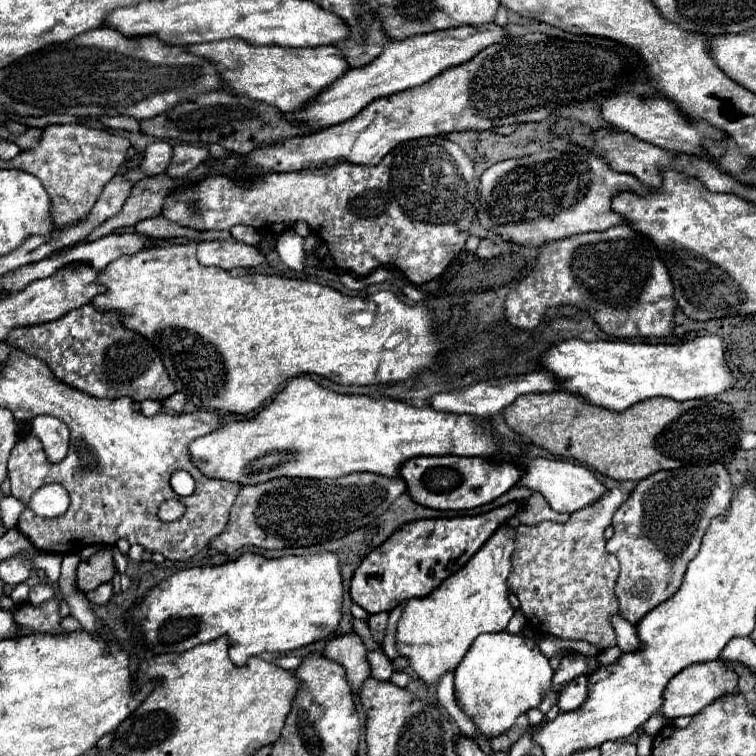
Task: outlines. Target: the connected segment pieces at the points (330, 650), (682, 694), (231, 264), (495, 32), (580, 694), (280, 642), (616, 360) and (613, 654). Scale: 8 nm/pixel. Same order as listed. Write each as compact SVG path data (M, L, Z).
M356 633L344 635L344 637L334 637L332 641L328 641L324 655L336 663L342 663L348 685L350 685L352 693L358 695L360 687L362 687L362 679L370 677L370 667L366 663L366 649L364 649L362 639Z
M710 661L710 663L696 663L686 669L682 669L676 677L670 679L664 691L664 705L662 713L668 719L684 717L684 715L696 715L716 699L724 695L734 695L738 691L738 673L728 667L724 661Z
M236 239L228 241L202 241L198 243L198 261L202 265L214 265L220 269L234 269L234 267L254 267L266 263L264 255L258 247L240 243Z
M486 23L478 27L462 25L454 29L434 31L434 33L422 33L412 35L402 41L390 41L386 45L386 51L374 59L374 63L368 63L366 67L350 69L322 99L314 99L306 111L298 111L298 119L314 119L314 123L326 123L326 127L332 127L334 123L342 123L352 119L356 113L360 113L370 101L394 95L398 91L406 91L412 87L420 87L428 83L430 79L438 77L446 69L452 69L456 65L462 65L470 61L474 55L478 55L482 49L500 43L508 37L508 31L496 23Z
M578 675L574 681L570 681L568 685L562 687L560 695L558 695L558 707L560 711L576 711L584 705L588 693L586 693L586 683L588 677L586 675Z
M244 553L242 557L214 565L214 567L192 567L178 571L170 579L150 589L144 601L130 611L130 615L142 627L146 647L156 655L160 653L182 653L200 643L228 635L230 659L236 665L252 655L262 653L284 653L332 635L342 621L342 573L340 559L336 553L314 553L314 555L286 555L278 559L266 559L262 555Z
M720 335L696 337L680 345L646 345L626 341L560 341L542 357L544 369L566 381L570 393L582 395L592 405L604 405L624 411L650 397L670 397L676 401L718 397L734 387L738 379L724 361L724 343Z
M612 647L612 649L608 649L608 651L598 653L597 660L602 667L608 667L608 665L614 665L621 655L622 651L620 651L618 647Z

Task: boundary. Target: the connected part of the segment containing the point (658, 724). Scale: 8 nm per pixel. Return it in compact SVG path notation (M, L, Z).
M654 713L654 715L644 723L644 727L642 727L642 729L644 729L646 733L650 733L650 735L656 735L664 725L666 725L664 715L662 715L662 713Z

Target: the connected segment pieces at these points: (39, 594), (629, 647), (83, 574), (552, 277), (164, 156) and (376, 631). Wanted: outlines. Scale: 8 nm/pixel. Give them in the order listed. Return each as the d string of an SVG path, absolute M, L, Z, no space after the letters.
M38 583L38 585L30 587L30 605L40 607L40 605L52 601L54 595L56 595L56 593L54 593L54 589L52 589L50 585L46 585L46 583Z
M620 615L612 617L612 625L616 631L616 641L618 647L626 653L626 651L638 651L640 649L640 639L638 639L638 631L636 625L630 625L630 621L622 619Z
M102 547L88 561L82 561L78 565L76 575L78 575L78 587L84 593L94 591L102 583L110 583L112 577L116 575L112 547Z
M622 223L610 227L602 233L582 233L570 239L560 239L554 243L546 243L540 249L538 269L530 271L526 279L510 291L506 297L506 319L510 325L518 329L532 329L544 317L544 311L554 305L572 303L580 309L592 313L602 331L612 337L668 337L674 327L674 299L672 299L672 281L668 269L658 257L658 249L654 241L646 235L640 235L630 225Z
M158 141L158 143L152 143L146 147L142 167L136 173L126 171L123 176L134 183L134 181L140 181L142 177L152 177L152 175L164 173L168 169L170 161L172 161L172 145L166 141Z
M376 613L376 615L370 615L370 619L368 619L370 635L372 635L372 639L376 643L382 643L384 629L386 629L386 621L388 621L388 613Z

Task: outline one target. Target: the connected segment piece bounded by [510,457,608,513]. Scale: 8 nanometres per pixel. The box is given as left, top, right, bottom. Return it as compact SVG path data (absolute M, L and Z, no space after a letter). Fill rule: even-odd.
M510 457L514 461L518 461L520 465L526 467L522 479L520 479L520 485L524 487L530 487L534 491L542 491L542 495L546 497L546 501L550 503L550 507L554 511L560 511L560 513L574 513L578 509L584 509L588 505L594 505L600 497L604 497L604 493L608 491L598 479L596 475L582 467L582 465L576 465L576 463L570 463L570 461L552 461L552 459L530 459L530 457Z

